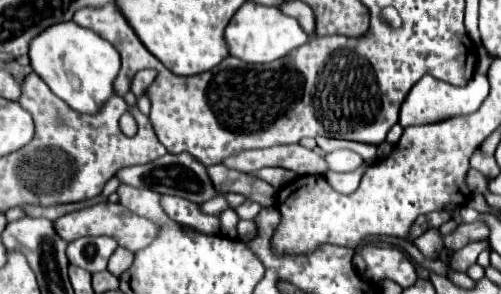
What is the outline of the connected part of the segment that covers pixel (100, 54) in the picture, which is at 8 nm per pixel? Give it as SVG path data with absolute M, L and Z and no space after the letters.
M76 22L48 26L44 34L32 38L28 46L32 70L50 86L50 90L82 114L96 114L114 94L112 82L120 70L120 56L104 38Z

